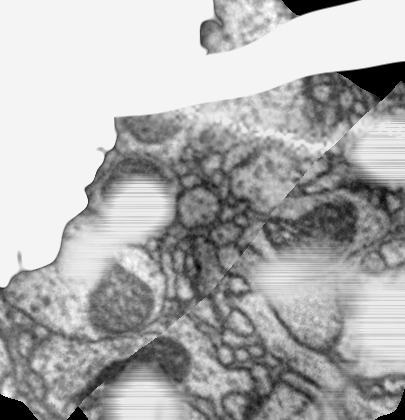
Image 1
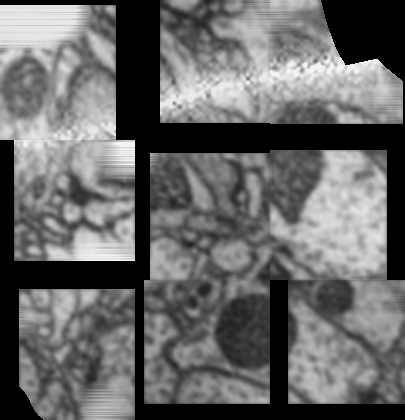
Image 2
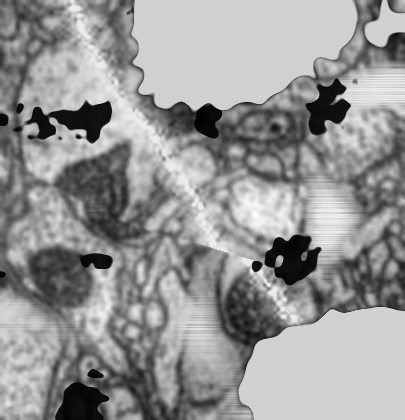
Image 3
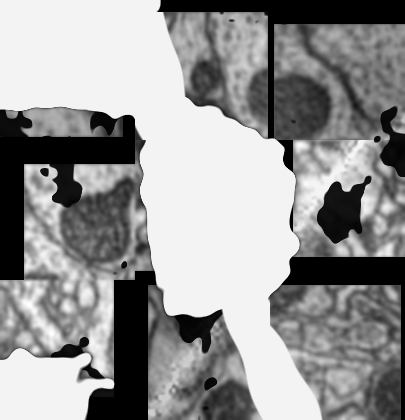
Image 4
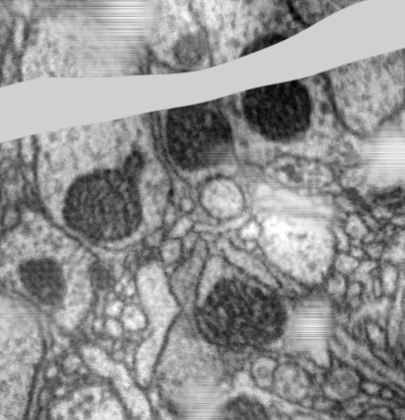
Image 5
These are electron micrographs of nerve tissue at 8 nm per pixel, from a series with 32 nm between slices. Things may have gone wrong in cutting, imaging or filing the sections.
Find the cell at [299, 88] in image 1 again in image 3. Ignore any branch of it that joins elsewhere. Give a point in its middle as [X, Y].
[359, 133]

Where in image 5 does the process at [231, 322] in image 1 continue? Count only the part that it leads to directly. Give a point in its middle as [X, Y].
[134, 320]

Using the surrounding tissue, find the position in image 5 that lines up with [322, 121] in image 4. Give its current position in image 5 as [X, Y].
[305, 124]

